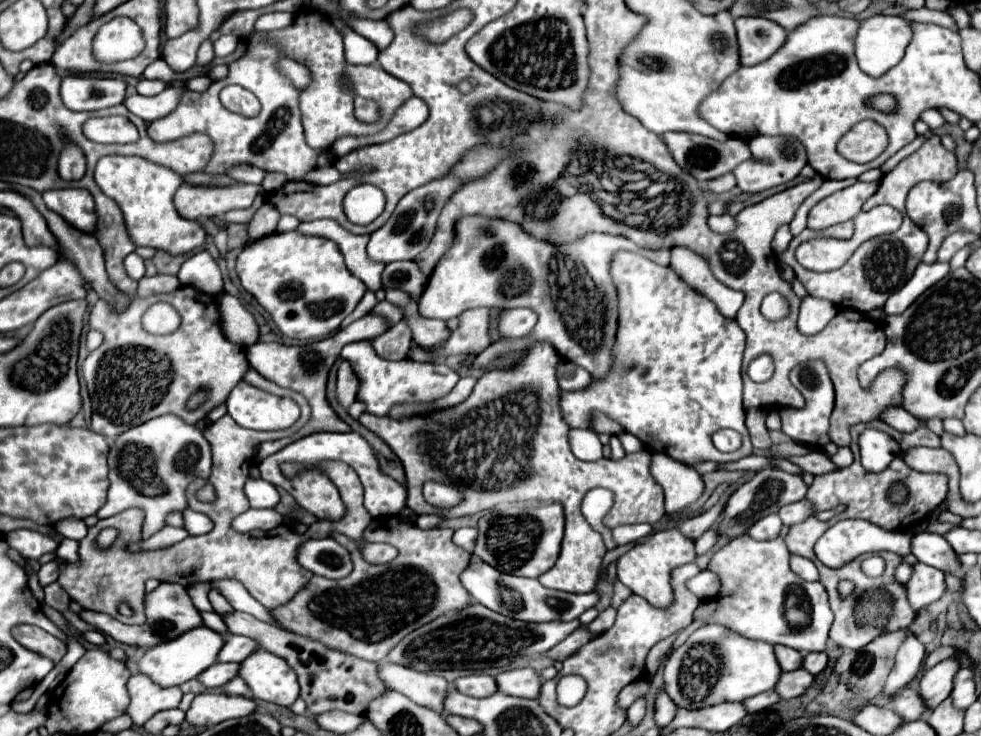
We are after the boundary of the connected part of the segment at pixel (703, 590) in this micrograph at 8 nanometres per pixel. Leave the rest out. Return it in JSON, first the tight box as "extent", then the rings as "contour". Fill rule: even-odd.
{"extent":[687,570,717,600],"contour":[[[703,570],[701,574],[697,574],[695,578],[691,578],[687,582],[687,588],[699,598],[699,600],[707,600],[711,598],[713,594],[717,594],[717,578],[713,574],[709,574],[709,570]]]}

